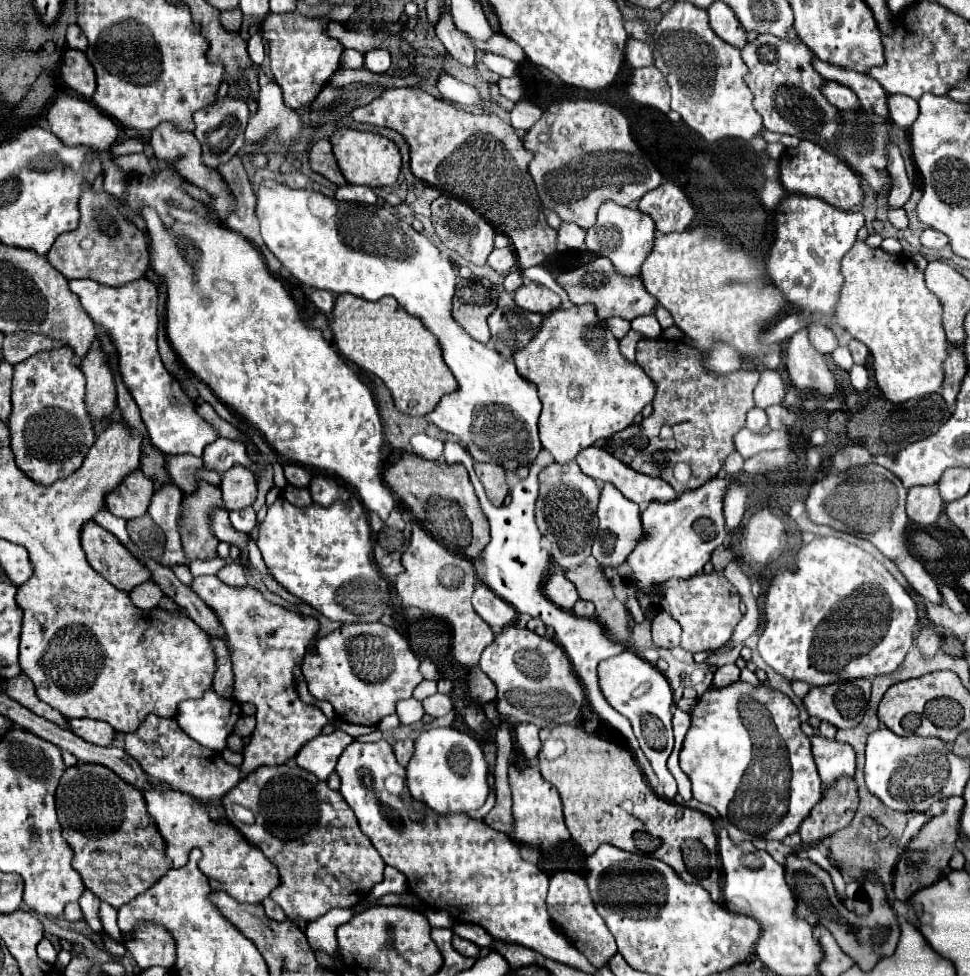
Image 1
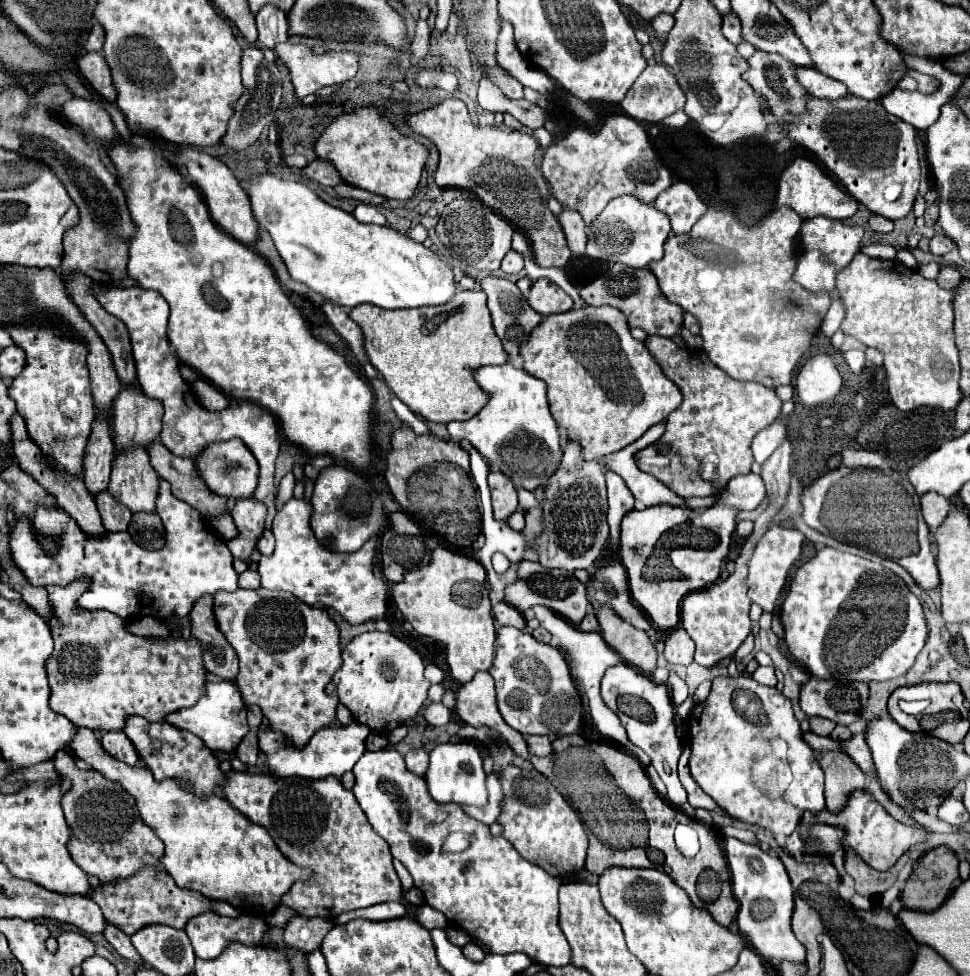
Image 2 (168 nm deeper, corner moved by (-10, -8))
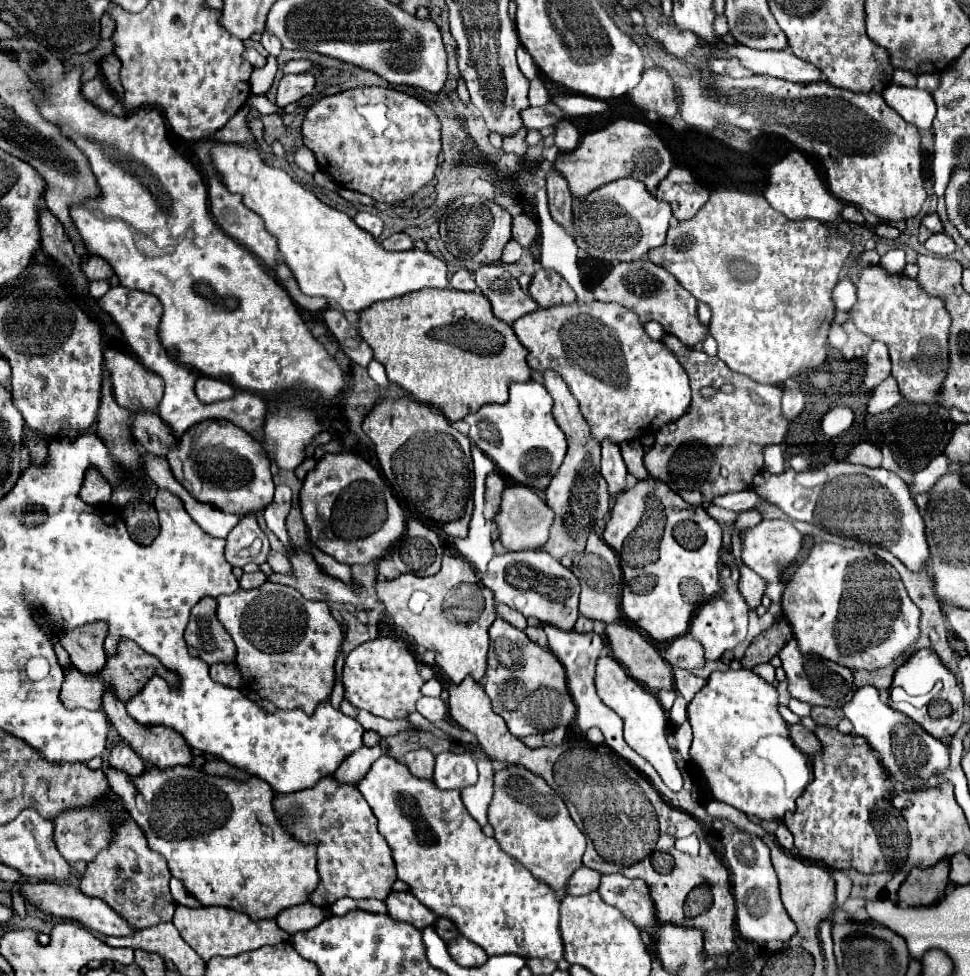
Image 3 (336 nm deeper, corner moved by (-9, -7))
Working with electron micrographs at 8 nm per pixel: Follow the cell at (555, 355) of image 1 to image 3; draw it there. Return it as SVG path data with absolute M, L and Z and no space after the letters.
M573 302L565 306L537 308L535 312L515 320L513 330L519 342L529 350L527 364L533 370L545 372L547 368L551 368L567 380L573 396L577 396L583 408L585 420L591 424L591 434L599 442L603 438L609 438L621 444L625 440L639 440L641 436L651 436L661 426L679 420L691 404L689 378L677 356L661 340L651 340L643 330L643 324L639 322L637 314L619 304Z

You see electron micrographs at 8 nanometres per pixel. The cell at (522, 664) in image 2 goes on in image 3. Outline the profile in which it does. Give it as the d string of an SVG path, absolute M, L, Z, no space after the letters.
M503 618L493 622L489 638L491 644L483 688L493 704L493 712L503 716L511 734L521 740L529 734L543 734L557 726L569 726L575 718L575 704L567 692L563 666L553 652L531 642L525 632Z

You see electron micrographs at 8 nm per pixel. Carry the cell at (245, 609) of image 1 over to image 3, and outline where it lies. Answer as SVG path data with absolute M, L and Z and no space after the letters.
M265 582L255 590L239 588L229 596L219 596L217 604L217 618L235 642L235 664L249 690L271 700L277 708L303 708L305 712L313 712L317 702L331 696L335 684L335 658L341 650L343 628L331 616L327 602L309 600L291 586Z

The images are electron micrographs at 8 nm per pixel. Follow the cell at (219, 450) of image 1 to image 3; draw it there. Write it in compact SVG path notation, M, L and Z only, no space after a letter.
M215 420L201 422L191 430L187 430L183 438L179 438L179 444L169 450L167 460L173 470L173 476L189 492L193 492L193 486L183 478L183 470L181 470L181 462L185 458L195 460L195 470L203 482L203 490L197 496L201 502L209 502L221 512L239 514L239 516L263 512L271 504L275 492L273 476L269 470L271 464L263 456L259 442L249 432L237 428L235 424L215 422Z

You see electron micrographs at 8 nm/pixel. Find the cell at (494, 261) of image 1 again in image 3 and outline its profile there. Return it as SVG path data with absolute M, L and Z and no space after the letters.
M513 238L507 242L507 246L503 248L503 256L501 256L501 260L505 262L505 264L513 264L513 262L517 262L519 258L521 258L521 254L523 254L523 248L519 246L519 242L515 242Z

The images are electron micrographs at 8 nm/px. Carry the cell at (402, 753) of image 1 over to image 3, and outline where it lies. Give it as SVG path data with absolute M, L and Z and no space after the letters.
M425 748L411 750L411 752L405 754L403 762L409 768L409 772L413 772L417 778L431 780L433 768L435 768L435 756L429 750L425 750Z

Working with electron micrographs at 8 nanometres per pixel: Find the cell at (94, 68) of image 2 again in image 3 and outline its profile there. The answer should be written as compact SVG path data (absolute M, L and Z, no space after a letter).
M107 54L107 56L101 60L101 72L103 72L109 88L121 98L125 90L123 90L123 86L121 86L121 82L119 82L119 68L121 68L121 62L119 62L119 58L117 58L115 54Z

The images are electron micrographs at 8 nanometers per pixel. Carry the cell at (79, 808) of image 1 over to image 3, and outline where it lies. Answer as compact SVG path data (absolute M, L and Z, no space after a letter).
M91 808L63 812L63 816L55 818L53 842L67 862L91 862L107 846L107 816L103 816L103 812L91 812Z

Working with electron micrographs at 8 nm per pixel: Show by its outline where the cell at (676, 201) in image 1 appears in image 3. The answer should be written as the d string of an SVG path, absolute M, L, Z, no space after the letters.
M673 168L657 186L655 196L667 200L677 220L689 220L709 198L709 190L701 186L687 168Z

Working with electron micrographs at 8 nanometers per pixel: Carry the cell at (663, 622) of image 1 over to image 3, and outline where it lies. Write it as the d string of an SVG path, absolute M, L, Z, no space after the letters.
M685 634L683 638L675 638L669 644L669 648L665 652L665 660L671 666L695 670L695 668L705 666L705 652L703 652L703 646L697 640L693 640L691 634Z

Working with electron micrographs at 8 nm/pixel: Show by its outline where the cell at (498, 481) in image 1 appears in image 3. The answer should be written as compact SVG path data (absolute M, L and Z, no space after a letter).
M491 472L485 480L485 510L483 510L483 514L487 516L487 520L495 518L495 512L499 510L499 500L501 500L503 488L505 488L503 478L497 472Z

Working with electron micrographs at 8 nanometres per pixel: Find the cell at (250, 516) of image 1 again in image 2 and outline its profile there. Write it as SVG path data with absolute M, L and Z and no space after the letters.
M264 531L262 535L260 535L260 539L258 539L258 549L264 553L264 555L270 555L272 551L274 551L274 535L272 535L272 531Z

